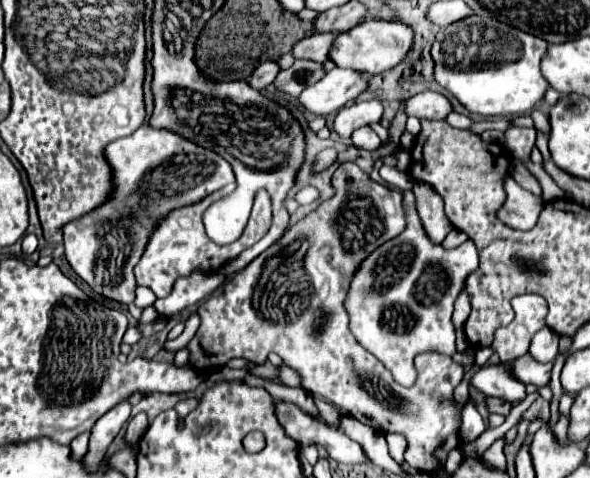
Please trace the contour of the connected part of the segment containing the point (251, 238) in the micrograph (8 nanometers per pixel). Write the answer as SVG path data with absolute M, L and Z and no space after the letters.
M229 185L207 195L205 199L201 199L199 203L193 203L193 205L185 205L185 207L179 207L179 209L173 209L169 211L163 221L157 221L157 227L153 229L153 233L149 235L149 241L147 241L147 247L139 259L139 263L135 265L135 281L137 285L143 285L143 287L149 287L159 299L167 297L173 289L173 283L179 279L179 277L187 277L191 275L193 271L203 271L203 273L217 273L225 263L229 263L231 259L235 259L241 251L249 249L251 245L255 245L271 227L271 197L267 191L259 191L255 195L255 203L253 203L253 213L249 217L249 223L243 231L243 237L237 239L235 243L231 245L215 245L207 235L205 235L205 229L203 229L203 211L217 201L217 197L225 197L229 195L231 189Z

